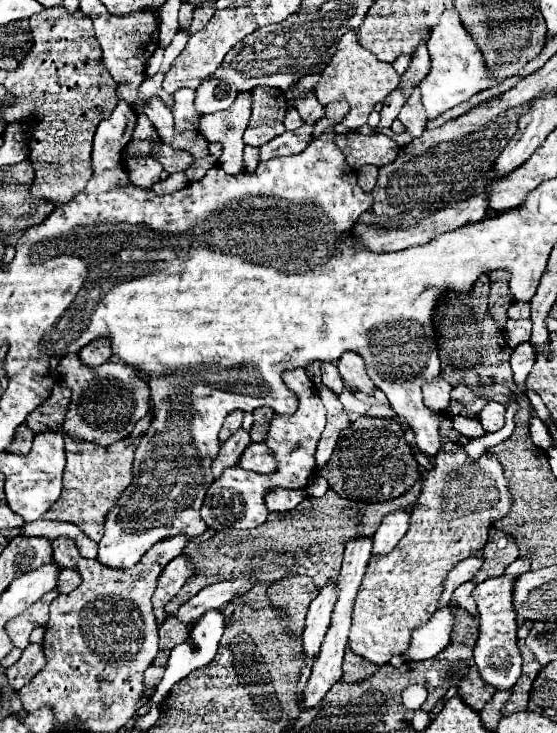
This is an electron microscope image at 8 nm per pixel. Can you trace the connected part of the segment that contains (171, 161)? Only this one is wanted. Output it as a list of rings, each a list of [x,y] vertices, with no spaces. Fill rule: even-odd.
[[[161,145],[155,157],[163,163],[163,169],[165,169],[167,173],[185,171],[185,169],[193,163],[193,155],[189,155],[187,151],[173,149],[173,147],[169,147],[169,145]]]

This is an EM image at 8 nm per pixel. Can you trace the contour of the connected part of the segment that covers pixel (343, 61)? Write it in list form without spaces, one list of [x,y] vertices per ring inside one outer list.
[[[347,31],[337,43],[337,51],[333,59],[327,63],[319,83],[315,85],[315,95],[321,105],[333,101],[347,101],[351,109],[341,119],[341,123],[349,129],[357,129],[367,123],[367,115],[373,111],[373,105],[383,101],[399,85],[399,79],[401,77],[393,71],[391,63],[379,61],[371,51],[363,49],[353,31]]]

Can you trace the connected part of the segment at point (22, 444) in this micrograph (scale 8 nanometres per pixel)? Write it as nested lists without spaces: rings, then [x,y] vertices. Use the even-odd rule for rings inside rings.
[[[23,423],[23,425],[19,425],[17,427],[17,431],[15,431],[15,441],[13,441],[13,445],[9,447],[9,451],[11,453],[19,453],[19,455],[25,455],[25,453],[29,453],[31,451],[31,443],[33,443],[33,431]]]

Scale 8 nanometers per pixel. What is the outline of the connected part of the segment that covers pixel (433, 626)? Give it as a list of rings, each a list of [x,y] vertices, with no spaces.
[[[449,603],[437,610],[426,624],[413,629],[411,645],[405,653],[405,659],[411,661],[431,659],[449,643],[454,623],[451,609],[454,606],[456,606],[454,603]]]

